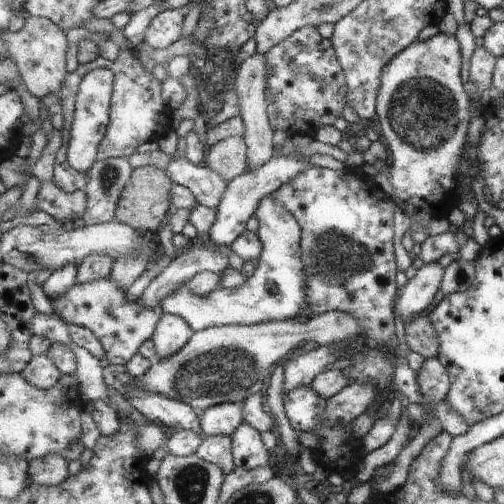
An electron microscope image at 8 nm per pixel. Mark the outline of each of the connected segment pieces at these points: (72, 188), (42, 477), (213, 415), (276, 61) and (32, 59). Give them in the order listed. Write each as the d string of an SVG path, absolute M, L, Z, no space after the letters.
M65 130L63 134L65 136L65 140L58 154L58 164L54 171L53 182L67 193L75 193L79 190L85 191L87 189L87 184L91 181L91 178L89 178L88 172L83 173L77 171L74 167L71 167L68 160L70 131Z
M57 454L32 461L28 476L32 482L42 486L60 486L70 478L69 461Z
M224 403L200 413L202 430L206 436L232 437L244 424L244 403Z
M308 25L298 29L291 37L267 52L265 56L268 81L266 102L268 103L270 124L274 130L282 130L287 136L303 134L313 137L322 127L334 126L335 122L342 118L343 110L348 106L348 87L345 72L331 38L323 38L316 27Z
M32 16L26 20L26 26L20 32L6 33L1 36L9 48L8 56L19 69L20 78L25 88L37 99L60 92L68 76L68 58L70 53L69 38L61 27L44 17Z

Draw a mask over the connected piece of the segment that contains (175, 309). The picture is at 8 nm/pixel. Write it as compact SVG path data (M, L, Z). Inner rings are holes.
M274 194L267 196L260 202L254 216L258 218L259 222L258 236L263 244L263 255L258 262L257 270L248 278L248 282L234 289L220 287L209 295L203 296L193 295L187 286L182 287L161 304L166 314L183 318L194 332L201 332L212 327L254 326L267 322L306 320L308 318L309 315L306 310L308 275L302 258L304 256L302 252L302 227L295 216L274 198Z

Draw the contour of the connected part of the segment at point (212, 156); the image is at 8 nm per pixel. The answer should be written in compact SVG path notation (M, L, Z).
M243 136L229 137L225 140L219 141L217 144L209 148L206 164L214 172L222 174L227 181L231 182L235 178L248 173L248 145Z

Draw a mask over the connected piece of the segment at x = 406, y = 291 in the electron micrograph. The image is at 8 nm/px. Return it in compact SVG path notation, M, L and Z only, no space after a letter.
M437 263L423 265L402 288L395 311L405 322L425 314L439 294L445 269Z

